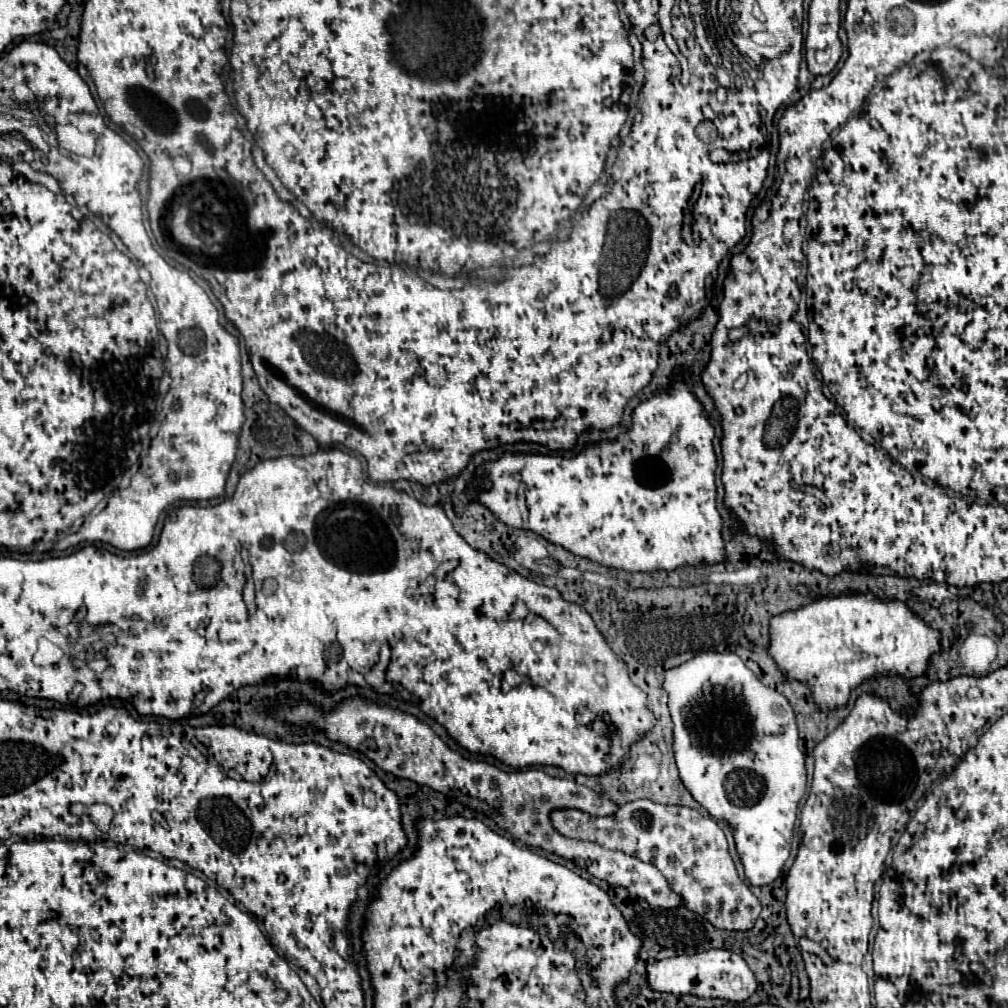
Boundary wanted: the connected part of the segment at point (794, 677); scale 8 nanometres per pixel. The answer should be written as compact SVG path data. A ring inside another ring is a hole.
M851 593L839 597L817 597L813 603L803 605L799 609L783 611L771 617L769 623L769 655L777 663L777 669L783 673L787 681L807 683L813 691L813 699L817 709L831 711L845 707L845 699L849 699L849 691L863 685L873 677L903 677L915 679L929 669L929 659L935 653L941 653L941 635L931 629L907 603L899 599L881 601L877 597L869 597L867 593Z

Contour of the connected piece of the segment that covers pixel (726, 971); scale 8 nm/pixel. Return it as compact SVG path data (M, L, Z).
M711 949L697 955L687 957L673 957L667 961L655 961L647 967L647 981L649 987L661 993L675 993L675 995L697 995L697 997L721 997L733 1003L747 1001L759 987L753 971L749 969L747 961L727 949Z

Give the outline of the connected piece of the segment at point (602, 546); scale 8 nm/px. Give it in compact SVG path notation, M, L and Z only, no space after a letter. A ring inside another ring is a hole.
M675 383L649 401L639 403L633 411L631 431L617 441L589 445L585 453L571 459L505 453L495 463L485 463L479 473L491 479L491 489L477 491L477 495L505 525L529 529L579 557L587 557L607 567L625 571L671 571L679 565L719 563L725 555L721 515L715 507L713 435L715 431L703 415L701 403L689 391L689 385ZM517 497L525 497L527 517L521 513Z

